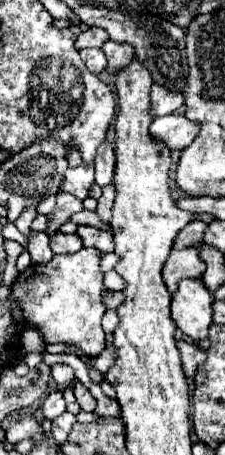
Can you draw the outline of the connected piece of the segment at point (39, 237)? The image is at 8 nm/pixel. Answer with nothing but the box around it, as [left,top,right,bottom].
[28,232,54,266]

